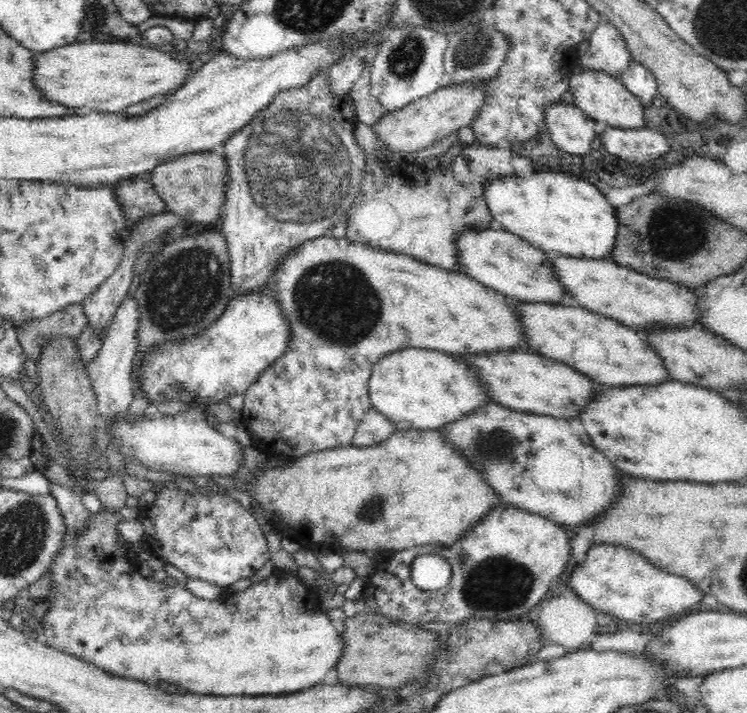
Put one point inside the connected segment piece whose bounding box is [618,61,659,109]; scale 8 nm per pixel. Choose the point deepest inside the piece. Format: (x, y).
(638, 80)

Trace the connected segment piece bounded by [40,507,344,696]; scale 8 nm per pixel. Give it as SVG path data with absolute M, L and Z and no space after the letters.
M108 509L103 512L97 512L90 515L90 520L86 524L90 524L90 529L85 530L84 534L78 534L73 540L71 531L67 529L63 548L57 555L54 563L50 566L50 573L53 573L52 591L50 596L43 602L50 599L50 610L41 618L40 626L43 627L46 636L46 644L60 650L64 653L74 655L85 662L90 662L93 666L113 674L121 678L140 681L146 684L155 684L156 682L170 682L180 688L186 688L189 693L209 694L209 695L287 695L301 690L306 690L314 685L322 682L326 674L331 670L335 670L338 660L342 656L342 648L344 648L344 639L342 632L337 630L328 617L328 613L322 611L320 604L320 595L318 590L310 589L308 585L304 585L304 580L297 574L274 573L263 581L251 583L249 588L244 592L235 592L232 598L232 624L230 624L230 608L226 612L226 602L222 600L210 601L204 598L198 598L186 589L185 585L177 584L168 586L163 582L149 579L139 572L128 566L127 544L123 538L116 534L118 522L121 517L118 511Z

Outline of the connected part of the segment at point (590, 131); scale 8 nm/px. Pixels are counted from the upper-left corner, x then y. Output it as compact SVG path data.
M556 102L545 111L545 129L549 129L552 141L560 146L559 150L564 150L568 154L580 154L586 156L592 152L592 142L597 142L596 126L597 123L589 118L582 110L579 110L575 104L563 104Z

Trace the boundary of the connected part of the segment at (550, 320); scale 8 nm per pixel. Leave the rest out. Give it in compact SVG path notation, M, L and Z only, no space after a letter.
M515 300L514 307L516 307L518 317L525 327L526 346L531 352L540 353L546 358L566 363L596 383L612 388L614 386L636 386L636 384L652 385L666 382L671 377L664 367L665 359L658 355L658 351L646 339L643 339L643 335L626 329L613 318L586 310L575 303L550 304Z

